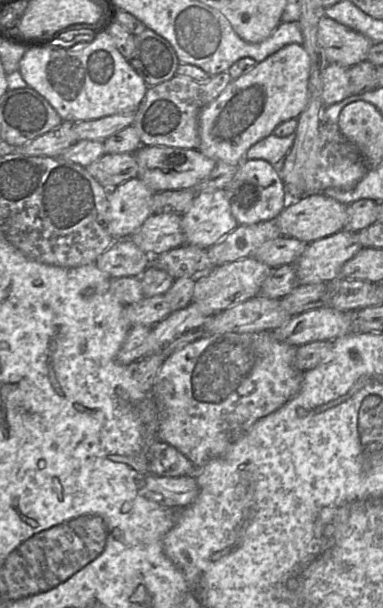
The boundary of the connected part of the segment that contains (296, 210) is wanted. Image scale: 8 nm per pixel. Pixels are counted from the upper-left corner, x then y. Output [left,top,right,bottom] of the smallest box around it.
[274,192,347,244]

